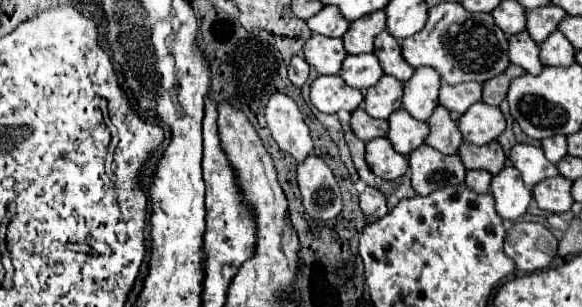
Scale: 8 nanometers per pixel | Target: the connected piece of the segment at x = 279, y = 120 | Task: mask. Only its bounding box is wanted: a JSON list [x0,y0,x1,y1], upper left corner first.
[265,93,313,161]

